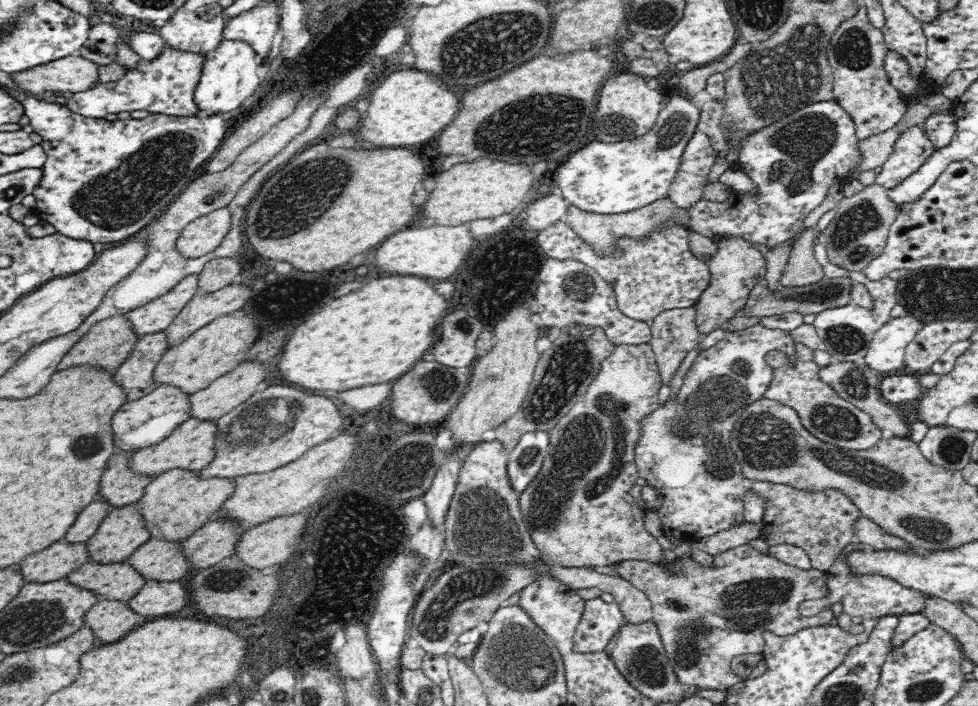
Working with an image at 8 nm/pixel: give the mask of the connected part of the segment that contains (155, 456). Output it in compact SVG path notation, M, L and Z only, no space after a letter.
M190 417L162 442L132 453L131 467L139 474L155 477L168 470L181 467L200 472L214 460L218 449L218 436L219 422L217 420Z

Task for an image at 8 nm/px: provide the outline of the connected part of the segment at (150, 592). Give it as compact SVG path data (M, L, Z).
M147 579L140 592L128 600L132 611L145 617L160 617L186 606L188 588L180 581Z

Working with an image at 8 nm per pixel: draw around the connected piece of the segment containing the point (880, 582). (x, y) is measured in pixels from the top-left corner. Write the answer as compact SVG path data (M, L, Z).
M859 538L853 540L834 561L834 564L825 571L828 594L821 599L812 599L803 602L799 607L800 615L811 617L821 615L828 608L835 608L837 612L844 612L848 616L860 616L866 620L877 620L883 616L916 614L924 611L927 596L924 593L904 587L898 581L878 574L854 575L848 567L846 554L854 550L865 550L864 543Z

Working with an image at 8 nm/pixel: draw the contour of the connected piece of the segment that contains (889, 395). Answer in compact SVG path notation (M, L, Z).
M887 376L880 382L879 390L884 400L895 406L922 398L922 384L916 376Z

